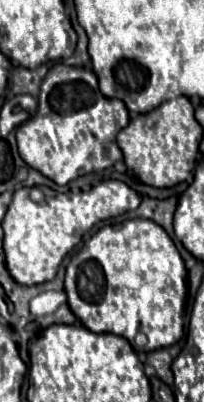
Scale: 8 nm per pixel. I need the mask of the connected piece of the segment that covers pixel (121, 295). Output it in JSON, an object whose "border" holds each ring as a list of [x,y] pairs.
{"border":[[[145,218],[125,220],[121,226],[103,226],[71,258],[65,272],[65,292],[69,306],[93,332],[111,332],[127,338],[137,352],[167,348],[184,336],[183,309],[187,294],[187,270],[169,234]]]}

